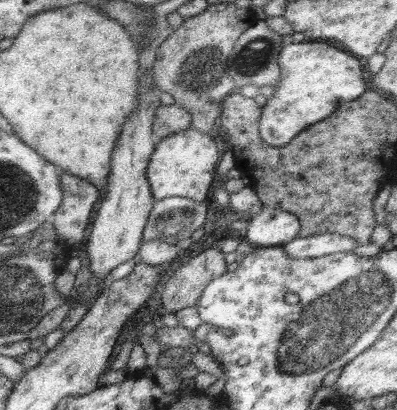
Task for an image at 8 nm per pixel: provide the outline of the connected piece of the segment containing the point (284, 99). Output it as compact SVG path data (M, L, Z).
M315 40L291 42L284 46L278 54L277 62L280 68L279 78L259 117L260 139L272 147L286 145L299 131L327 118L340 102L355 100L370 86L370 83L364 80L366 70L363 70L356 56Z

